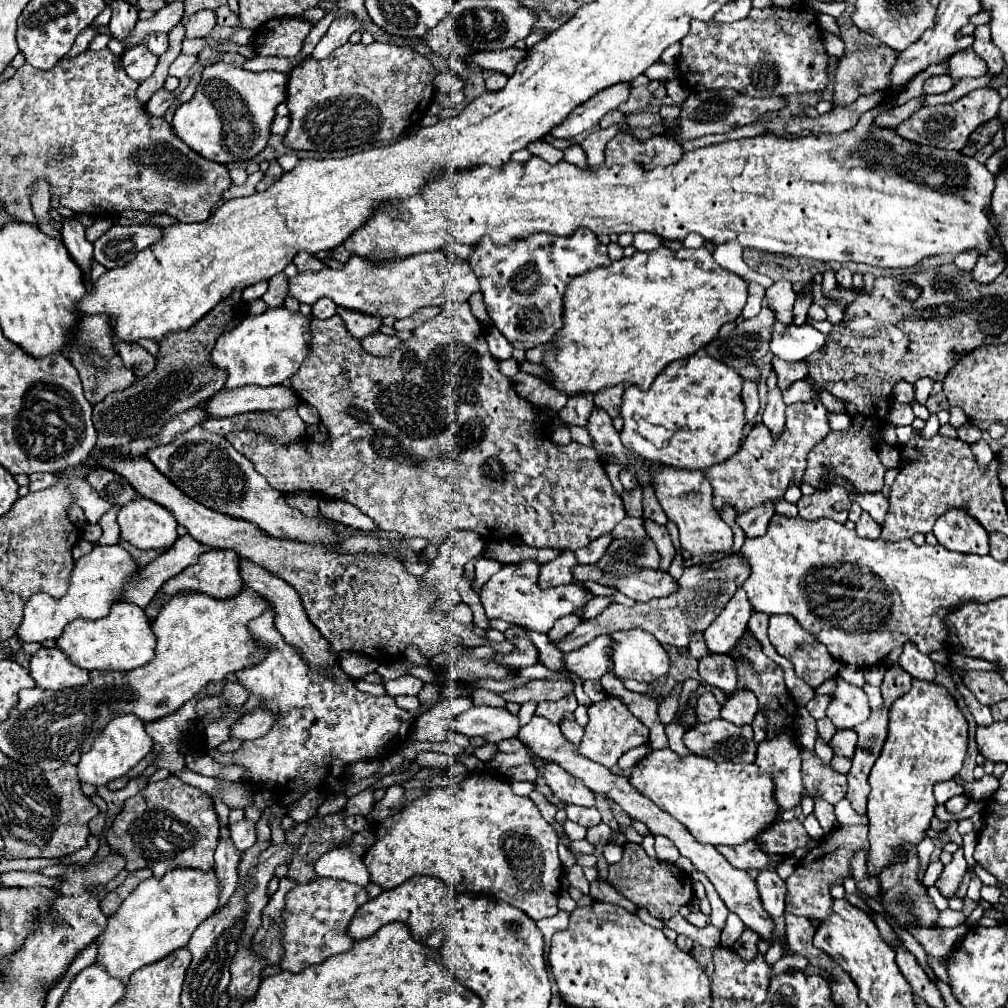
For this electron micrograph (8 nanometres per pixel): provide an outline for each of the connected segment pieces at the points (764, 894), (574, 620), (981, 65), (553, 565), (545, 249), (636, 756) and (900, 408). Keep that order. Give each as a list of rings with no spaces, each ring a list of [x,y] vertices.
[[[760,871],[756,877],[756,885],[760,891],[760,899],[764,903],[764,909],[770,913],[770,917],[776,923],[776,937],[784,939],[786,925],[784,925],[784,897],[786,897],[786,883],[778,877],[776,871]]]
[[[566,615],[566,617],[558,619],[558,623],[554,623],[554,627],[548,631],[548,637],[552,641],[560,641],[562,637],[566,637],[578,625],[580,625],[580,617],[578,615]]]
[[[970,49],[958,51],[950,57],[950,75],[956,81],[960,81],[962,77],[982,77],[986,75],[986,63]]]
[[[564,551],[564,555],[556,557],[550,563],[540,565],[540,581],[538,585],[542,589],[546,587],[558,587],[558,585],[566,585],[572,583],[572,567],[576,565],[576,557],[572,551]]]
[[[584,227],[568,237],[560,235],[526,235],[518,243],[496,245],[492,239],[482,239],[474,245],[468,265],[480,281],[480,293],[492,323],[516,349],[530,349],[548,343],[562,327],[562,295],[566,285],[586,271],[608,267],[610,257],[606,245]]]
[[[642,745],[642,747],[638,747],[638,749],[630,749],[630,751],[626,751],[626,753],[622,755],[622,759],[618,759],[616,765],[618,765],[620,769],[628,769],[628,767],[636,765],[646,753],[648,753],[648,747],[646,747],[646,745]]]
[[[894,403],[890,409],[890,417],[888,417],[888,425],[898,427],[898,425],[912,425],[914,421],[914,413],[910,405],[904,403]]]

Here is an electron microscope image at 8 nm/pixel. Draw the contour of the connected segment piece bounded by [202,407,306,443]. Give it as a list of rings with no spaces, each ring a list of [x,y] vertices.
[[[288,407],[284,411],[240,413],[228,419],[206,419],[202,427],[218,435],[228,435],[230,431],[252,429],[252,431],[260,431],[278,439],[278,443],[294,443],[302,439],[306,433],[306,423],[300,419],[296,407]]]

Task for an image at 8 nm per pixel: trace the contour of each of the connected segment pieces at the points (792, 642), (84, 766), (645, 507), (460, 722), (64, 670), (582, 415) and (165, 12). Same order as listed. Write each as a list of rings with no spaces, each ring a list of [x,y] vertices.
[[[772,615],[770,617],[770,627],[768,627],[768,637],[770,643],[774,645],[774,649],[778,651],[778,655],[786,657],[792,661],[796,675],[800,679],[804,679],[804,683],[808,683],[812,689],[816,689],[818,685],[822,685],[826,679],[832,679],[838,673],[838,661],[834,657],[828,655],[826,647],[820,645],[814,635],[810,635],[808,631],[802,631],[802,627],[798,627],[798,621],[790,615]]]
[[[120,715],[106,725],[106,729],[94,741],[90,751],[86,751],[80,757],[80,763],[76,765],[78,767],[78,781],[80,783],[90,783],[94,787],[108,785],[110,781],[124,777],[150,751],[152,751],[152,739],[148,737],[148,733],[144,729],[144,723],[136,715]]]
[[[642,485],[642,497],[644,497],[642,499],[642,511],[644,511],[642,517],[644,519],[650,519],[650,521],[654,521],[658,525],[666,525],[668,523],[668,517],[662,511],[662,507],[660,507],[656,495],[654,495],[654,489],[650,485]]]
[[[472,707],[450,723],[450,733],[466,737],[482,737],[488,743],[516,737],[520,731],[518,717],[498,707]]]
[[[40,649],[30,659],[30,675],[36,687],[60,691],[66,687],[82,687],[90,681],[84,669],[78,669],[68,661],[60,649]]]
[[[572,395],[572,397],[568,399],[568,403],[566,403],[566,407],[564,407],[558,415],[560,415],[560,419],[562,419],[564,423],[572,423],[572,425],[586,427],[592,409],[594,409],[592,395],[586,395],[586,397]]]
[[[174,1],[156,11],[156,15],[148,21],[138,21],[132,35],[126,39],[126,47],[142,43],[142,39],[150,33],[168,33],[176,23],[180,23],[184,15],[184,1]]]

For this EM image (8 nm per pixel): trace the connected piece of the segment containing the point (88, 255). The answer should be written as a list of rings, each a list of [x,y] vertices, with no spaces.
[[[64,219],[62,221],[62,241],[72,255],[72,259],[82,267],[84,273],[90,271],[90,261],[92,261],[92,243],[86,241],[84,237],[84,227],[74,219]]]

